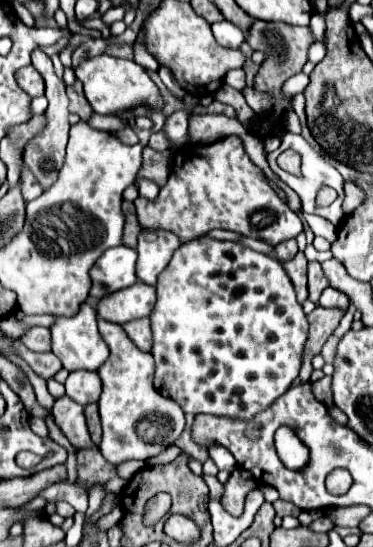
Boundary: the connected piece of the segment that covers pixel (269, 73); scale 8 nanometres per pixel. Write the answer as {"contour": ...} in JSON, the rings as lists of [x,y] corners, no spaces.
{"contour":[[[256,20],[250,28],[250,36],[248,36],[248,44],[254,50],[262,50],[266,52],[266,60],[262,62],[258,74],[256,74],[256,90],[264,90],[264,92],[272,92],[274,94],[274,104],[282,102],[282,94],[280,88],[282,84],[298,74],[302,70],[302,66],[306,64],[306,52],[312,44],[312,36],[310,36],[310,28],[300,28],[300,26],[290,26],[284,22],[264,22],[264,20]]]}

